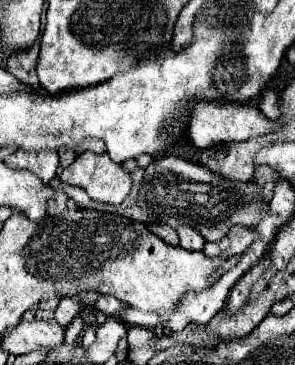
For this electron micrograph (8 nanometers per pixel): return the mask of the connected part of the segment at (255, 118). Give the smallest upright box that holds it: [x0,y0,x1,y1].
[189,102,279,148]

